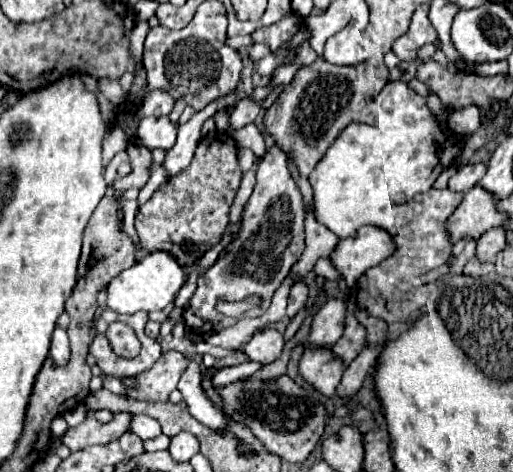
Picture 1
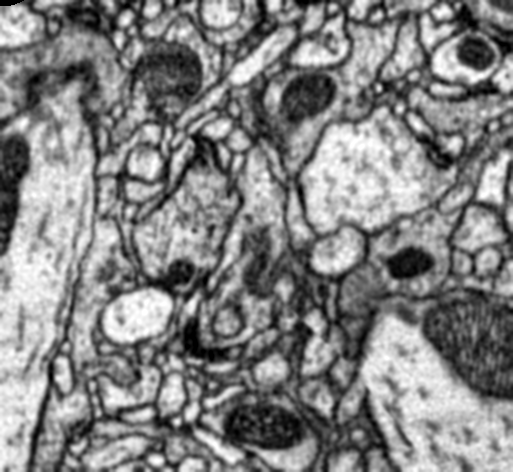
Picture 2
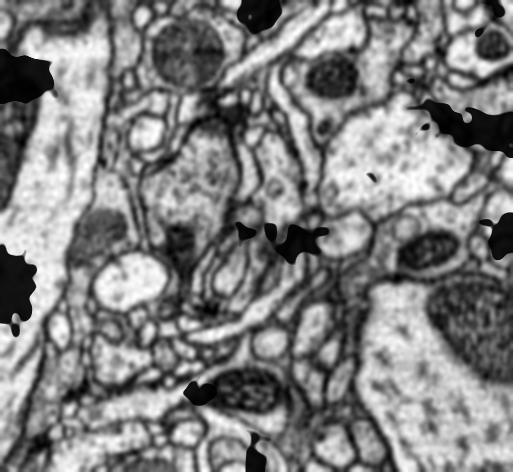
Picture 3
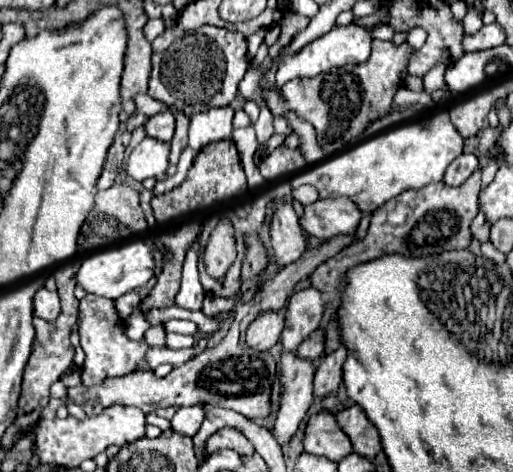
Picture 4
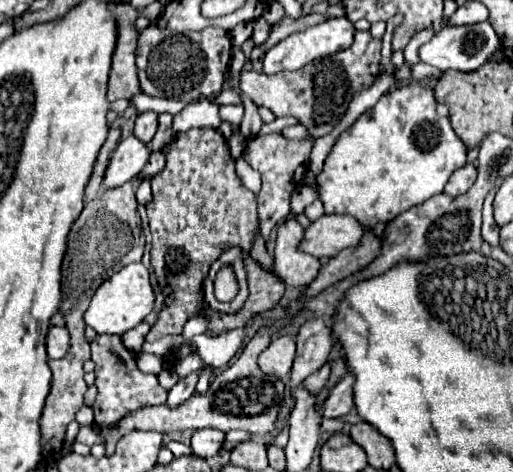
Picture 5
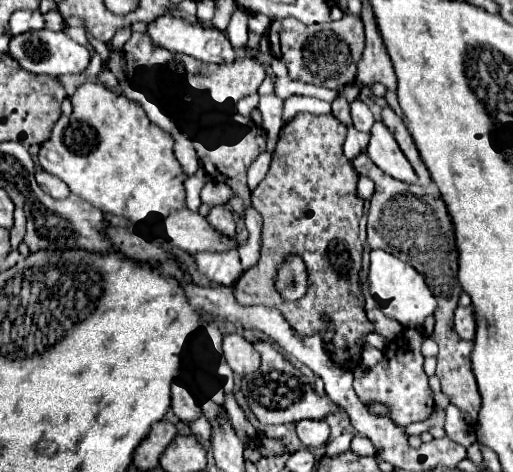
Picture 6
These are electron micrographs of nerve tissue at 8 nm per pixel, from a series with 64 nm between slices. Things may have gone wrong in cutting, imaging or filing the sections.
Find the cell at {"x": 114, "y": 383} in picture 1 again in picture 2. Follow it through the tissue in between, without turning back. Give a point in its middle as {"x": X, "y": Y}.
{"x": 147, "y": 413}

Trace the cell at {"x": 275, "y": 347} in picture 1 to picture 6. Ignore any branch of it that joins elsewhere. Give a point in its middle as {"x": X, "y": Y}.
{"x": 242, "y": 359}

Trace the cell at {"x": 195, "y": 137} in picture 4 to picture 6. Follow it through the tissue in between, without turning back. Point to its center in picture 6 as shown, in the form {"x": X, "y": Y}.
{"x": 297, "y": 104}

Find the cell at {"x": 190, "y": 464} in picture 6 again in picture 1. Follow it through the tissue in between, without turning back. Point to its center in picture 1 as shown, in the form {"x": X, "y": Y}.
{"x": 344, "y": 452}

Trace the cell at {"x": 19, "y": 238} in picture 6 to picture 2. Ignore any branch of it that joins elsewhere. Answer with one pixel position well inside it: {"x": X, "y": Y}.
{"x": 463, "y": 265}

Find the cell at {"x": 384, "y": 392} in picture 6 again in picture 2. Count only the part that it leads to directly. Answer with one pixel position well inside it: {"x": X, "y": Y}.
{"x": 114, "y": 398}

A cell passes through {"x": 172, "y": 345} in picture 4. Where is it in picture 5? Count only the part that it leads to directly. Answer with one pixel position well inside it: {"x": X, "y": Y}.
{"x": 183, "y": 367}

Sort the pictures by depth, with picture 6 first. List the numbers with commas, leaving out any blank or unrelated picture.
6, 5, 4, 3, 2, 1

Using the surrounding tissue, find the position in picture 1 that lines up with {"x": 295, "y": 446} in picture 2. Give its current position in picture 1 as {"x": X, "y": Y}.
{"x": 291, "y": 428}

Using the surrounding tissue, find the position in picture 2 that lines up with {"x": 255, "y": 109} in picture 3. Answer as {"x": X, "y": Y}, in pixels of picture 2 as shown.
{"x": 237, "y": 128}

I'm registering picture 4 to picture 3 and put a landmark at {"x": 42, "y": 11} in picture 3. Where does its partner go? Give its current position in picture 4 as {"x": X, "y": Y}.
{"x": 49, "y": 26}

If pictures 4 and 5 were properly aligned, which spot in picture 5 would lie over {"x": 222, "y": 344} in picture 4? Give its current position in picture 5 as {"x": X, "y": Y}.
{"x": 234, "y": 366}

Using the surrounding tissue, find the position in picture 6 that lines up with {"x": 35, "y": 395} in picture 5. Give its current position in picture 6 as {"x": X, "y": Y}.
{"x": 485, "y": 375}

